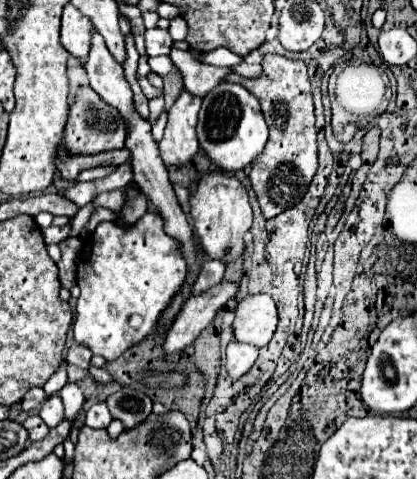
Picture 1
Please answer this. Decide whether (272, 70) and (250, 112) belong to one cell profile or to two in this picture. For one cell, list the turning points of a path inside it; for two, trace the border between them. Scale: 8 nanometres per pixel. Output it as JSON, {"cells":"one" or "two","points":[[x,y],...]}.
{"cells":"two","points":[[222,81],[240,84],[257,97],[261,112],[269,129],[267,145],[263,150]]}

